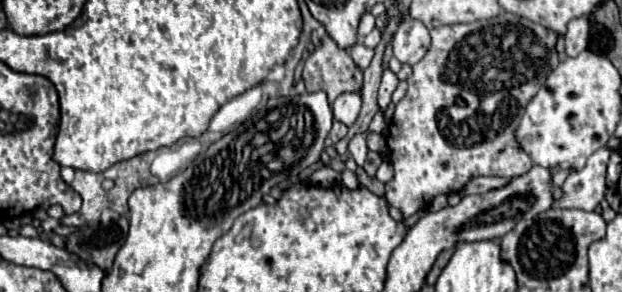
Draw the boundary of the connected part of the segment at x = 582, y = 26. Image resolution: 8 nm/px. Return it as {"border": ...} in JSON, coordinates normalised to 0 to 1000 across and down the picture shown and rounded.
{"border":[[[944,55],[921,62],[915,75],[915,103],[905,123],[908,130],[908,178],[912,178],[912,192],[928,192],[934,171],[944,164],[947,103],[950,103],[950,82],[947,82]]]}

